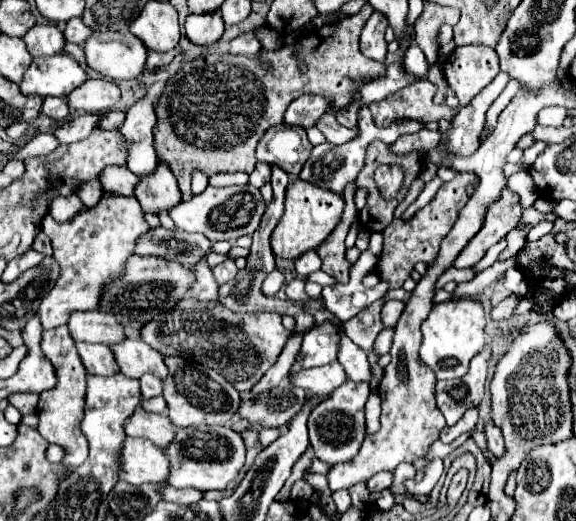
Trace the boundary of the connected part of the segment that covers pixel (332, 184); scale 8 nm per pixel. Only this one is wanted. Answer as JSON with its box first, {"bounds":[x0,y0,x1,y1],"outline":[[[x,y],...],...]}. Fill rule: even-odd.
{"bounds":[300,108,424,194],"outline":[[[362,108],[360,110],[360,130],[362,130],[360,136],[354,138],[354,140],[350,140],[350,142],[346,142],[346,144],[342,144],[342,146],[334,146],[334,144],[328,144],[328,142],[324,142],[320,146],[314,146],[310,158],[306,160],[306,164],[304,164],[304,168],[300,172],[300,178],[306,180],[306,182],[314,182],[316,186],[328,188],[328,190],[332,190],[336,194],[342,194],[346,182],[356,180],[358,172],[362,170],[364,156],[366,156],[366,148],[368,148],[368,144],[372,140],[396,140],[402,134],[412,134],[412,132],[418,132],[422,128],[424,126],[418,120],[402,120],[402,122],[394,122],[388,128],[378,128],[374,124],[374,120],[372,120],[370,110],[368,108]]]}

